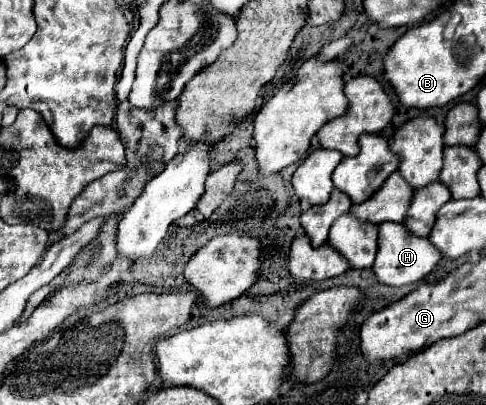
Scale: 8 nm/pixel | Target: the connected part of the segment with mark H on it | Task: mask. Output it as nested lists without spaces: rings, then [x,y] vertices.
[[[385,223],[385,225],[379,225],[377,257],[371,271],[379,283],[389,287],[403,287],[403,285],[421,281],[427,273],[431,273],[431,269],[437,265],[439,259],[441,255],[437,253],[437,249],[433,249],[433,245],[429,245],[429,239],[413,237],[403,227],[403,223]]]

